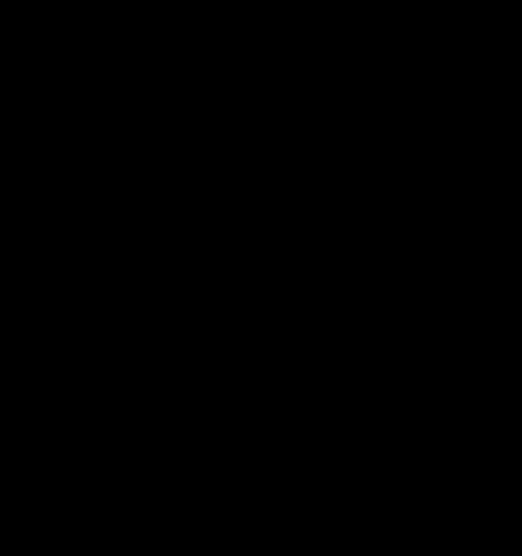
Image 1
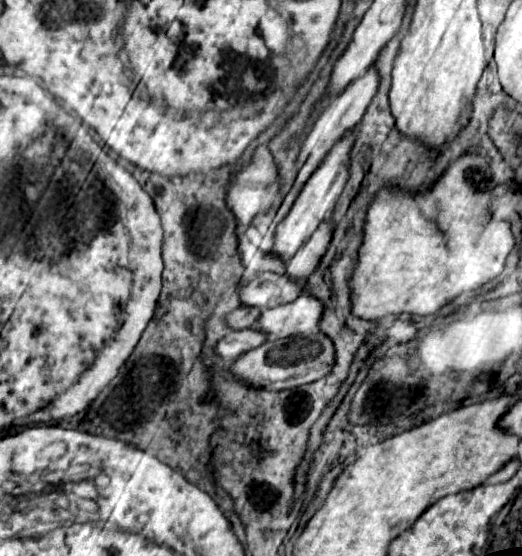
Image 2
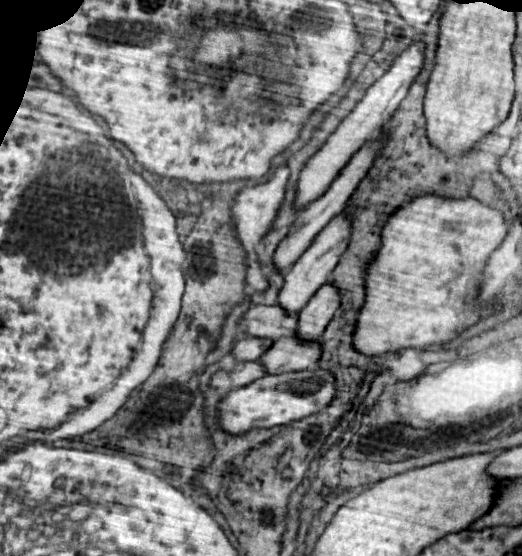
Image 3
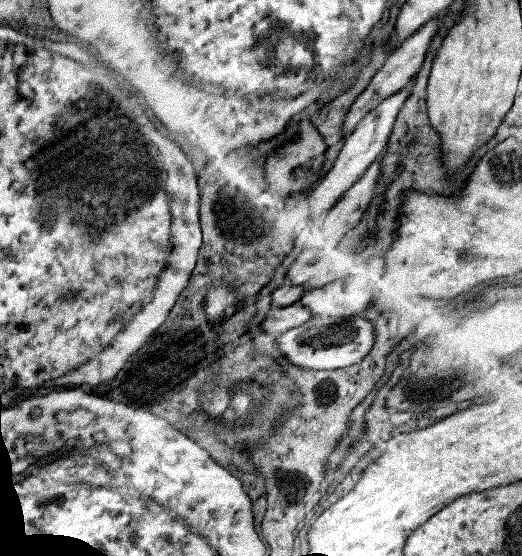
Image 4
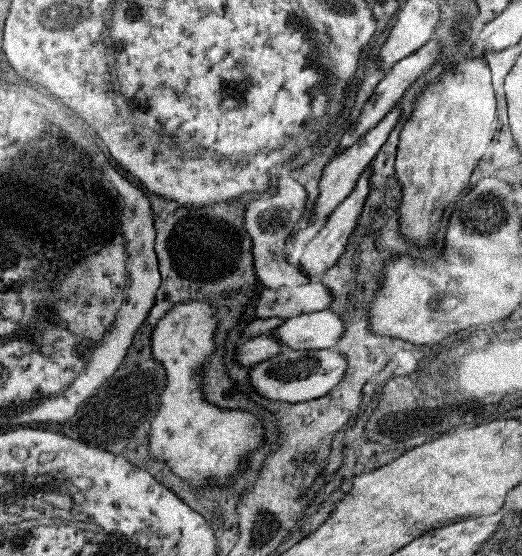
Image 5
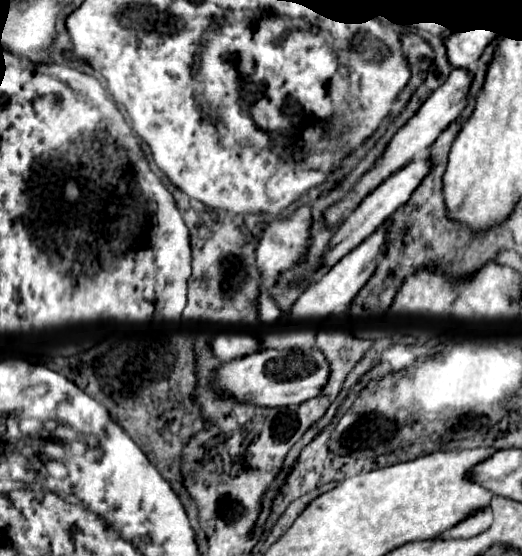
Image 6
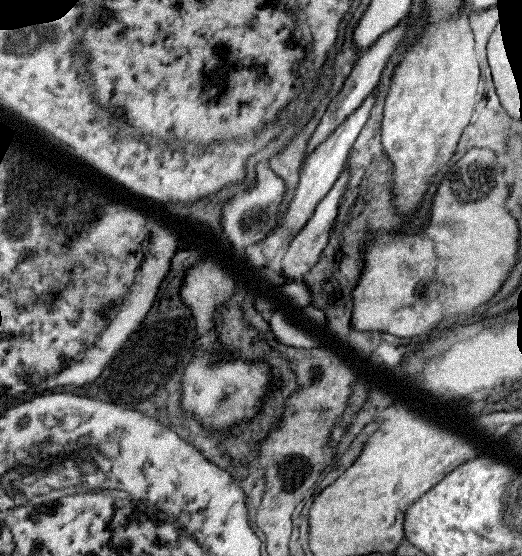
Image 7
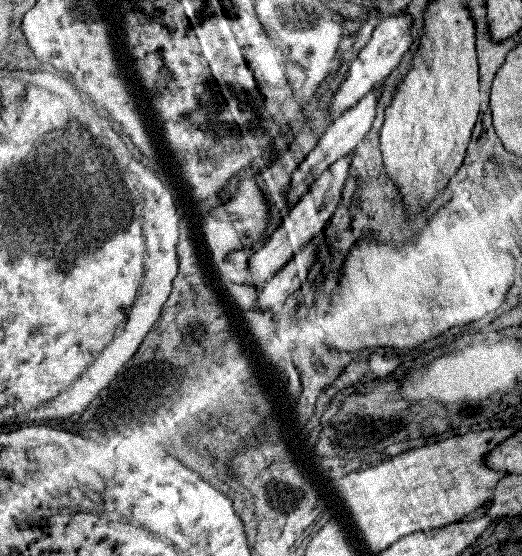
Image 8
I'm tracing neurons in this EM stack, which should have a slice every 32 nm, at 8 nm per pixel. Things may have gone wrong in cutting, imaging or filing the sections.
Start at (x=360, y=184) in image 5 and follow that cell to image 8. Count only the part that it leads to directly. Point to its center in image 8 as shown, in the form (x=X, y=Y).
(x=274, y=294)

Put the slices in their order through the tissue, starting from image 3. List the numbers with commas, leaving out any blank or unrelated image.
3, 6, 2, 8, 4, 7, 5

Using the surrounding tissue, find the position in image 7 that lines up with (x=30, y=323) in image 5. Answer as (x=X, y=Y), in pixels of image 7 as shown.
(x=47, y=290)

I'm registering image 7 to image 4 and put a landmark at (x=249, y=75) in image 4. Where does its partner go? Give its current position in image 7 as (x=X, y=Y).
(x=201, y=116)

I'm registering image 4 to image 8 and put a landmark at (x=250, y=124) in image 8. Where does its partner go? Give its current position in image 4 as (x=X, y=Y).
(x=305, y=64)

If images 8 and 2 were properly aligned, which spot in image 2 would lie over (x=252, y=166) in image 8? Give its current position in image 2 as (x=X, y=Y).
(x=270, y=135)

